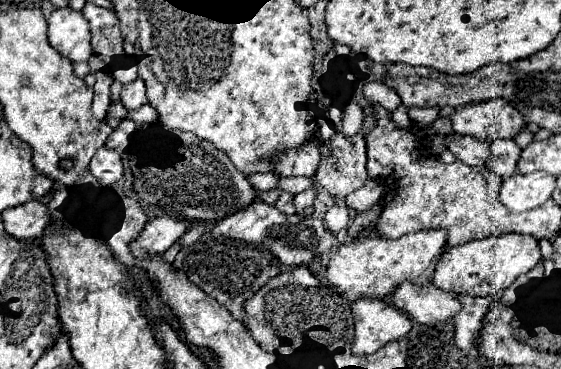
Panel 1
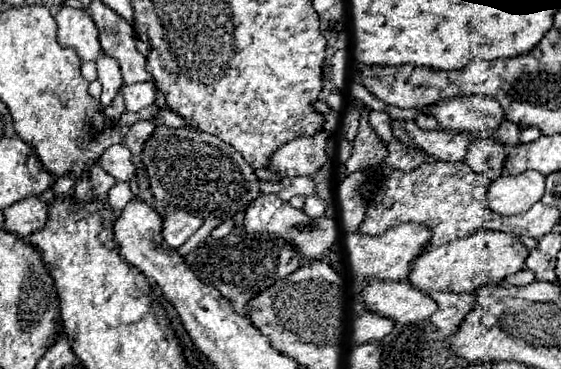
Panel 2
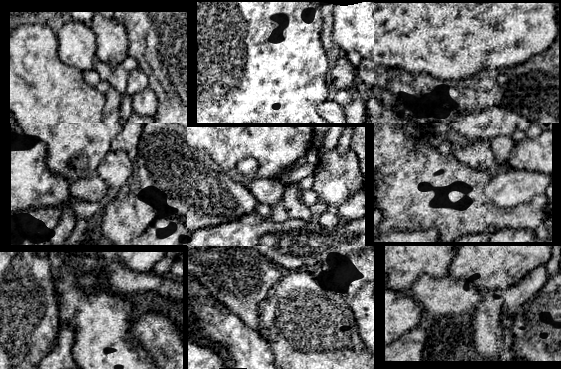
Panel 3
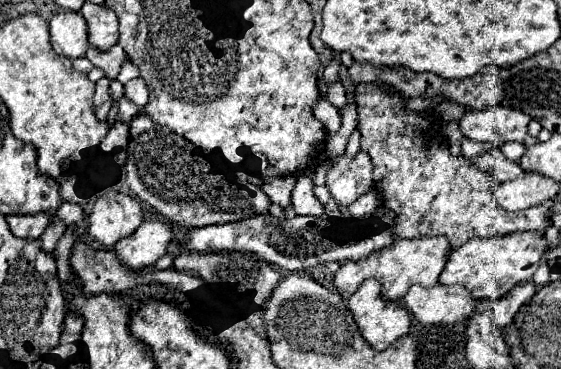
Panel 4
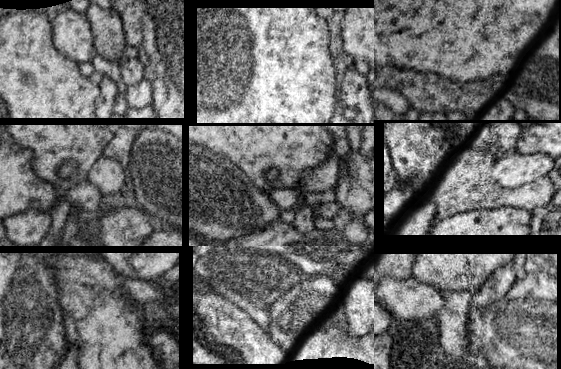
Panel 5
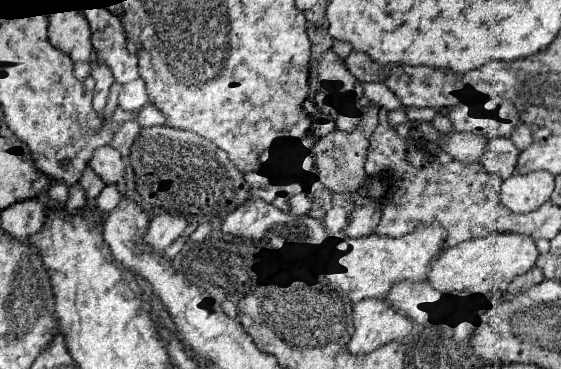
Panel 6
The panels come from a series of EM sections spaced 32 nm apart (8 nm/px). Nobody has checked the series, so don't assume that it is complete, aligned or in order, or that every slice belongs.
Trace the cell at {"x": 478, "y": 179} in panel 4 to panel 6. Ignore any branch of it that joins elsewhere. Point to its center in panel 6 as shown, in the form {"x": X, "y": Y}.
{"x": 464, "y": 199}

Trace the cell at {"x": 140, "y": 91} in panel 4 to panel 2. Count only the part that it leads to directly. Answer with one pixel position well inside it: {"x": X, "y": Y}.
{"x": 138, "y": 97}

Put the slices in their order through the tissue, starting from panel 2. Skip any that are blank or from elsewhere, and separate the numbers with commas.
2, 6, 1, 5, 3, 4

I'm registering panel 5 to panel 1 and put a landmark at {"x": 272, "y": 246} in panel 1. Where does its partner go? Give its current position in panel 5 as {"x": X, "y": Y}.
{"x": 293, "y": 253}

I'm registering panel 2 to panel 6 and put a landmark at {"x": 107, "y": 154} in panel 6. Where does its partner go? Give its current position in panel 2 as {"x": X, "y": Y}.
{"x": 116, "y": 154}

